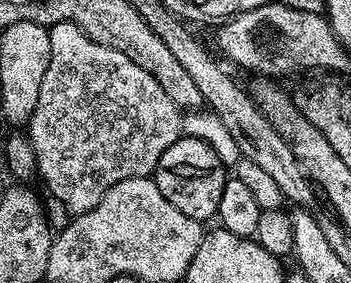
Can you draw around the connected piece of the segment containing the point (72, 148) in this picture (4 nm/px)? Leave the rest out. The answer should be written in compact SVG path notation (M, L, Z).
M59 22L49 28L49 37L51 38L51 62L47 62L47 74L43 74L43 86L39 86L39 102L35 102L35 114L31 114L27 125L27 139L34 150L34 160L36 163L36 175L45 179L45 184L49 187L49 192L55 199L61 200L63 207L73 216L81 216L87 210L95 210L107 190L127 178L139 178L140 176L152 177L157 171L159 158L163 158L163 150L171 146L174 142L181 139L181 118L182 109L177 107L171 98L167 98L167 93L163 91L163 86L155 82L147 70L135 66L127 54L119 54L119 50L111 50L111 46L99 46L79 26L71 22Z

